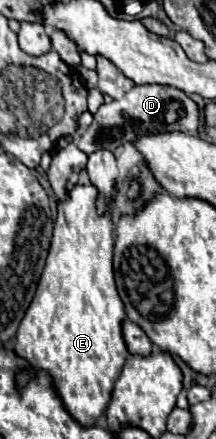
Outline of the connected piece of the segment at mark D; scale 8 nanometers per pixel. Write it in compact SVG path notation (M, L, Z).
M134 85L128 93L124 93L122 99L104 103L98 109L92 125L78 141L78 147L86 155L98 149L114 151L120 145L134 143L134 139L138 139L140 135L156 135L168 131L196 133L198 125L200 125L200 109L184 91L164 85Z

